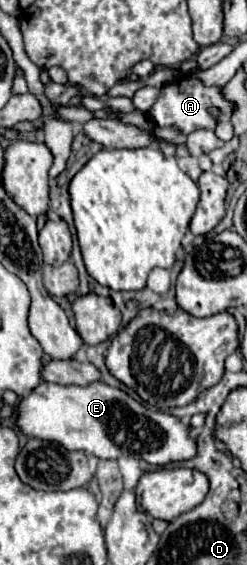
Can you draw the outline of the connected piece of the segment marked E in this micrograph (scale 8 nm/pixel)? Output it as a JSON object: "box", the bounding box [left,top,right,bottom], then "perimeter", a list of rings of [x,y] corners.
{"box":[17,382,197,466],"perimeter":[[[41,382],[19,402],[17,424],[27,436],[59,442],[69,452],[81,450],[103,460],[131,456],[153,466],[167,466],[169,462],[183,462],[197,456],[197,438],[191,436],[187,424],[171,414],[143,408],[129,394],[105,382],[89,386]]]}

